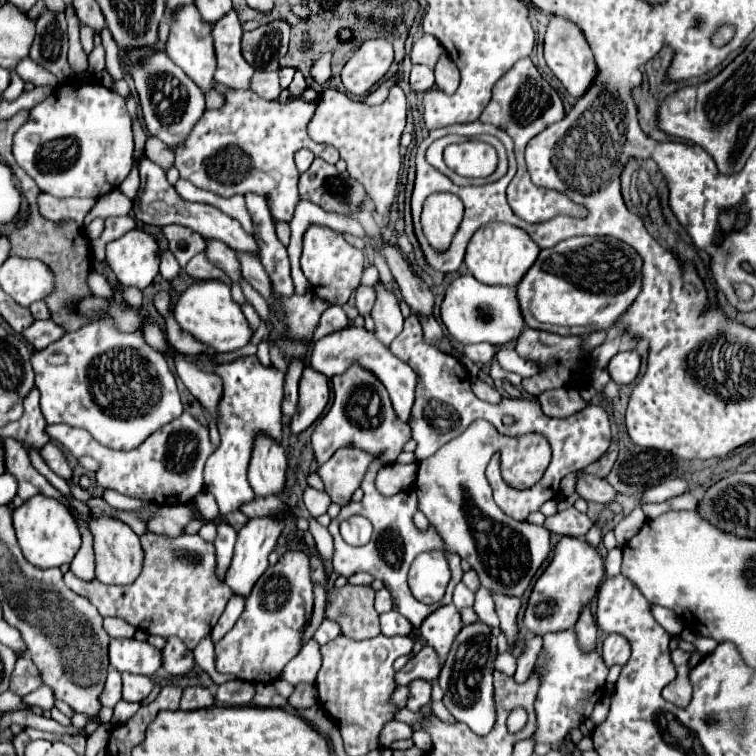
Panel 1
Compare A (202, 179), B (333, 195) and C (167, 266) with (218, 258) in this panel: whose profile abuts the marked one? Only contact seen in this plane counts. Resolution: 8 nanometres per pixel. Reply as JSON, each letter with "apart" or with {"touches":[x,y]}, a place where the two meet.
{"A":"apart","B":"apart","C":"apart"}

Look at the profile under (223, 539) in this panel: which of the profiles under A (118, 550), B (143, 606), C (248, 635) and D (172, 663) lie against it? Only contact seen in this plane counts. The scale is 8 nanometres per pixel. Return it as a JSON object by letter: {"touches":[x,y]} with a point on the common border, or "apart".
{"A":"apart","B":{"touches":[215,564]},"C":"apart","D":"apart"}

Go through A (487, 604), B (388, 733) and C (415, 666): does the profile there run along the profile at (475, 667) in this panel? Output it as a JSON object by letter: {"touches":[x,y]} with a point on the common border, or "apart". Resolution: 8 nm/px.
{"A":{"touches":[486,624]},"B":"apart","C":{"touches":[439,671]}}

